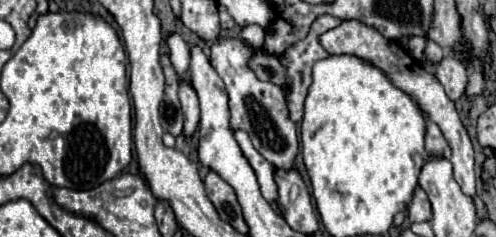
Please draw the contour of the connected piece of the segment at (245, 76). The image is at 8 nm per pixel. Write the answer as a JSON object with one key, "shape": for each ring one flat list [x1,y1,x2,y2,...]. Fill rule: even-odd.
{"shape":[[219,38,211,46,211,64,227,86,231,124,235,130,245,130,251,136,257,152,267,158,267,162,271,162,277,170,291,170,299,148,297,126,289,118,285,94,281,92,281,88,257,80,257,76,253,76,253,70,249,68,249,56,253,56,253,50,239,38]]}

